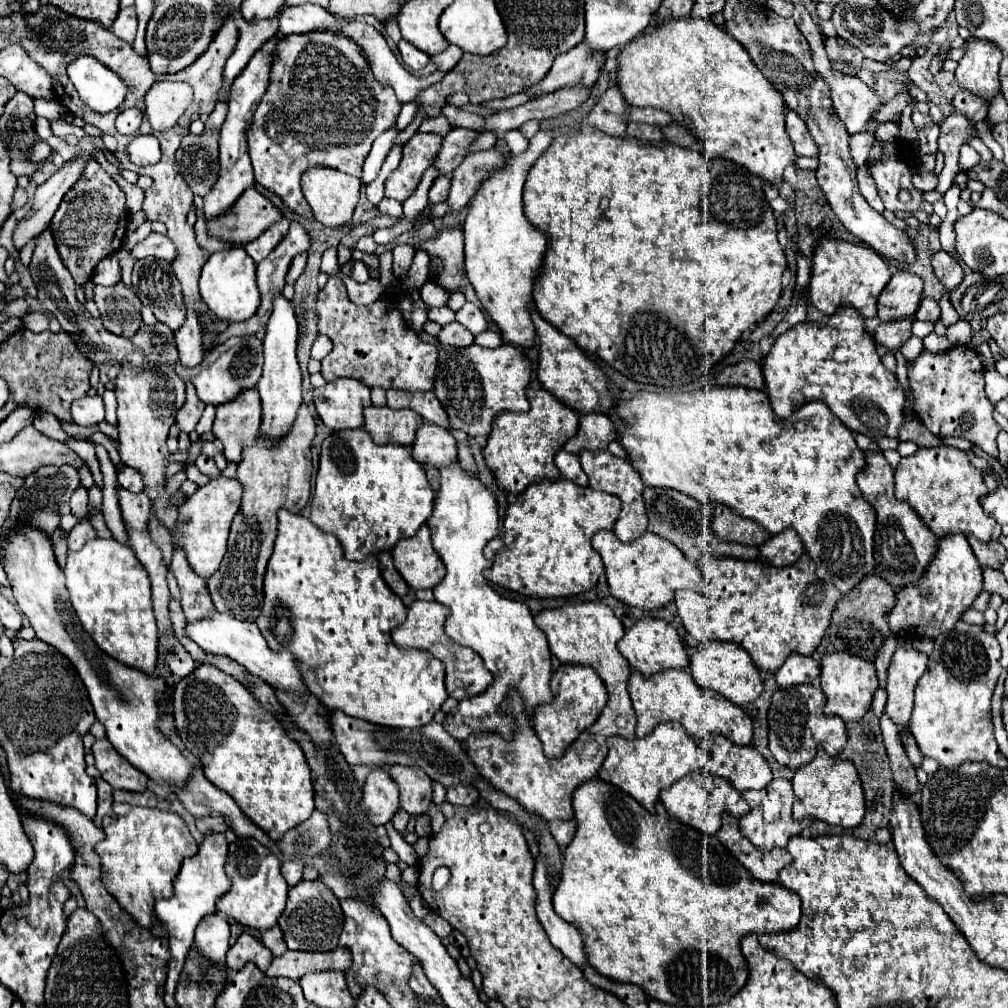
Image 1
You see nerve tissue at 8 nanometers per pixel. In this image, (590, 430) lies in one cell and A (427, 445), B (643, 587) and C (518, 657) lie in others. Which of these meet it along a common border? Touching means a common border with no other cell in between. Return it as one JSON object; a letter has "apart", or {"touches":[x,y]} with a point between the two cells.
{"A":"apart","B":"apart","C":"apart"}

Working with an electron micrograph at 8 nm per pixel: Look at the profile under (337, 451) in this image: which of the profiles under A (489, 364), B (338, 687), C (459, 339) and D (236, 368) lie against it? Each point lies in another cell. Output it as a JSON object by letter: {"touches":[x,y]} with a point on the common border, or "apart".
{"A":"apart","B":{"touches":[339,542]},"C":"apart","D":"apart"}

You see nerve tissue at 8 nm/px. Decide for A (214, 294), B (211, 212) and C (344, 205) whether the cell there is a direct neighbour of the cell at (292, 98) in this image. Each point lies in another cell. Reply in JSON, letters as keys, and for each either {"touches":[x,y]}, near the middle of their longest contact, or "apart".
{"A":"apart","B":{"touches":[247,143]},"C":{"touches":[328,167]}}

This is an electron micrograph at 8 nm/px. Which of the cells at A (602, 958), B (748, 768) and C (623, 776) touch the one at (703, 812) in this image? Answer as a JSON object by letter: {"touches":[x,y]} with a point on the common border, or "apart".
{"A":{"touches":[682,821]},"B":{"touches":[726,779]},"C":{"touches":[678,779]}}

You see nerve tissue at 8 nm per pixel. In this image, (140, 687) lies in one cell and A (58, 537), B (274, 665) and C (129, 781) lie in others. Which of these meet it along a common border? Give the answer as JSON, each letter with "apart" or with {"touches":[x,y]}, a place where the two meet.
{"A":{"touches":[54,554]},"B":"apart","C":{"touches":[127,759]}}

